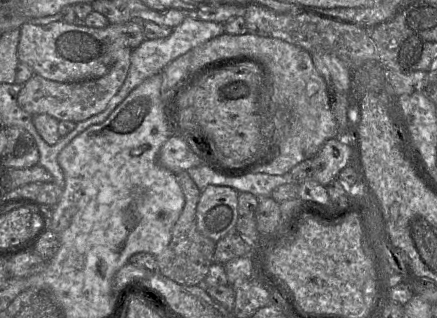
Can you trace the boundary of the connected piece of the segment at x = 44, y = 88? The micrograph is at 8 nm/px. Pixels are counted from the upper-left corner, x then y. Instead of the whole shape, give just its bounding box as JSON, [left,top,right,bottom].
[17,48,133,122]

